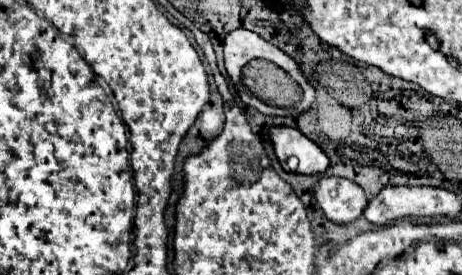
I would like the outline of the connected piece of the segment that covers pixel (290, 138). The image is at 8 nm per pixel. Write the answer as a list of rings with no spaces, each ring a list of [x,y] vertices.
[[[273,127],[271,129],[271,141],[275,147],[275,153],[279,161],[287,161],[291,155],[299,159],[299,173],[313,175],[313,173],[325,173],[331,165],[325,151],[307,139],[299,129],[293,127]]]

